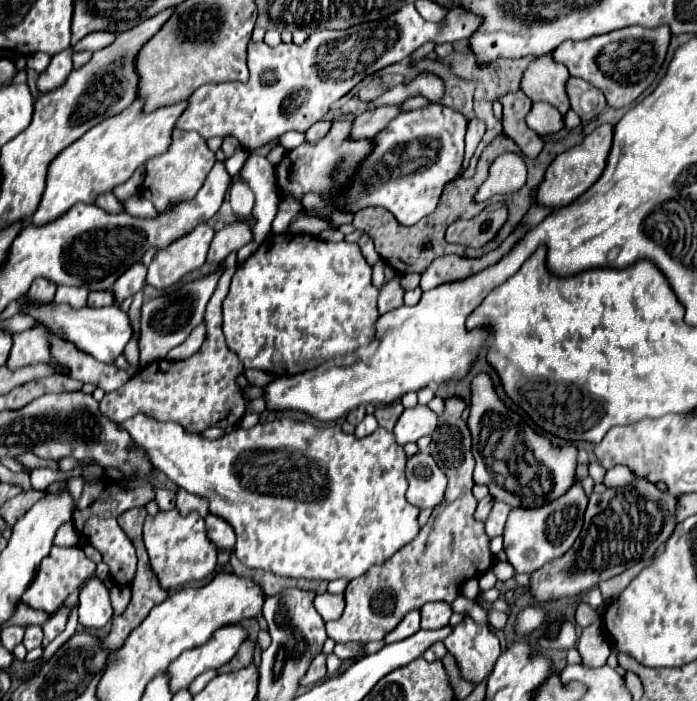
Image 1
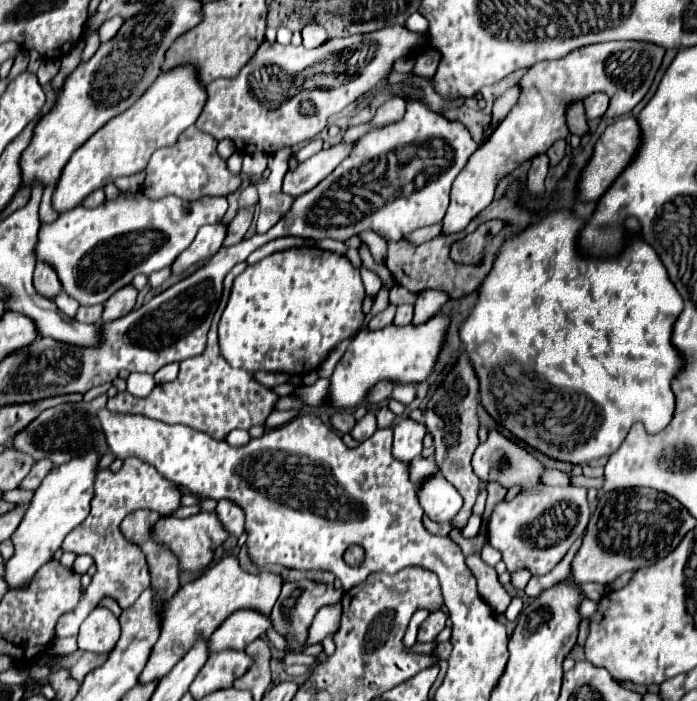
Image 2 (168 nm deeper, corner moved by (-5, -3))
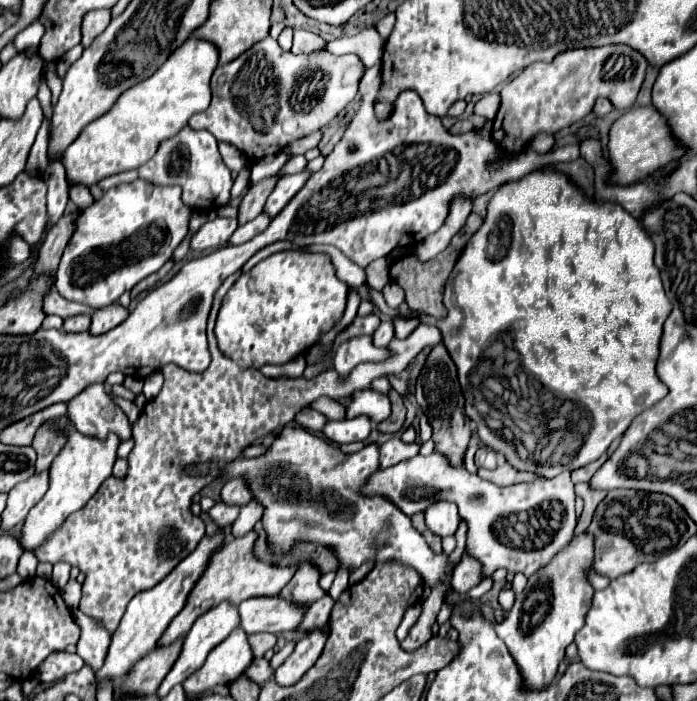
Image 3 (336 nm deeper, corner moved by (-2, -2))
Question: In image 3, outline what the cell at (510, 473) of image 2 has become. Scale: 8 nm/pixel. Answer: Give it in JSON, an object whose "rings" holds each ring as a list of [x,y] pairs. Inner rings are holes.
{"rings":[[[476,452],[476,466],[478,468],[496,468],[496,454],[494,452]]]}

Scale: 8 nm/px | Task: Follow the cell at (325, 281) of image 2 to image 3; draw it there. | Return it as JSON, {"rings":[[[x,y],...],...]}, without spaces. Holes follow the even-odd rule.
{"rings":[[[282,250],[282,252],[278,252],[278,254],[268,256],[268,258],[262,260],[260,264],[256,264],[250,272],[242,274],[242,276],[234,282],[234,286],[228,290],[228,294],[226,294],[224,300],[222,300],[222,308],[220,308],[220,314],[218,314],[218,320],[216,320],[216,328],[214,328],[216,338],[218,338],[218,346],[220,346],[220,350],[222,350],[234,364],[238,364],[240,368],[260,368],[260,366],[264,366],[264,364],[286,364],[286,362],[294,360],[296,356],[304,354],[310,346],[314,346],[314,344],[318,342],[320,334],[322,334],[322,332],[328,332],[328,330],[338,322],[338,318],[342,316],[342,312],[344,312],[344,308],[346,308],[346,296],[348,296],[348,286],[336,278],[336,270],[334,270],[332,260],[330,260],[328,254],[322,254],[322,252],[300,252],[300,250]]]}

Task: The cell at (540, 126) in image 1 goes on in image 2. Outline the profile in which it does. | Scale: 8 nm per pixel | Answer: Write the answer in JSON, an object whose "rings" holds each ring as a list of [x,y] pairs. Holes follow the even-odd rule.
{"rings":[[[611,41],[579,47],[561,59],[535,63],[519,81],[523,93],[517,105],[457,175],[451,189],[451,205],[443,217],[443,233],[463,231],[477,213],[489,207],[499,177],[513,171],[521,161],[547,153],[555,141],[567,139],[570,131],[563,117],[563,107],[569,101],[603,91],[611,99],[611,117],[629,113],[647,95],[663,55],[665,49],[661,49],[661,45],[645,41]]]}

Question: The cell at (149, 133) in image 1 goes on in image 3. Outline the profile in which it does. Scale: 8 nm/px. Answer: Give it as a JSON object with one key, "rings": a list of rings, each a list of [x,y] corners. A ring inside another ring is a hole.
{"rings":[[[190,36],[186,40],[186,44],[178,46],[172,52],[172,56],[166,60],[166,64],[162,64],[162,68],[158,68],[158,72],[154,72],[154,76],[142,80],[142,84],[134,84],[134,88],[128,88],[120,96],[120,100],[114,102],[114,108],[108,114],[102,114],[98,120],[92,120],[78,134],[78,140],[74,140],[74,144],[70,144],[70,148],[64,152],[64,160],[62,160],[68,180],[92,186],[106,176],[120,174],[126,170],[136,170],[142,164],[146,164],[154,156],[154,152],[162,140],[178,134],[188,124],[188,118],[192,114],[198,114],[208,108],[210,78],[212,78],[216,66],[218,66],[218,48],[208,40]]]}

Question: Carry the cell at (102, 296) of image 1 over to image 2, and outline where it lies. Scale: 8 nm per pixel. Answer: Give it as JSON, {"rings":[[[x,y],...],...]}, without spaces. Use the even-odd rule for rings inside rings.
{"rings":[[[91,305],[91,307],[79,307],[75,319],[83,323],[97,323],[101,321],[103,315],[103,305]]]}

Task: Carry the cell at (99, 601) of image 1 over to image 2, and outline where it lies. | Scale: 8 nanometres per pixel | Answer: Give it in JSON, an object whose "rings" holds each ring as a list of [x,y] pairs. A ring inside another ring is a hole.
{"rings":[[[95,607],[79,629],[79,649],[105,653],[119,639],[119,619],[107,607]]]}

